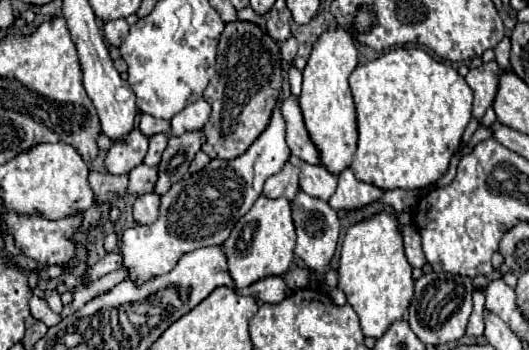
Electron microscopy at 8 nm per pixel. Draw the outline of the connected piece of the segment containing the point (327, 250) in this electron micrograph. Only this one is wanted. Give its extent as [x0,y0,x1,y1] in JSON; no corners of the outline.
[291,189,339,285]

